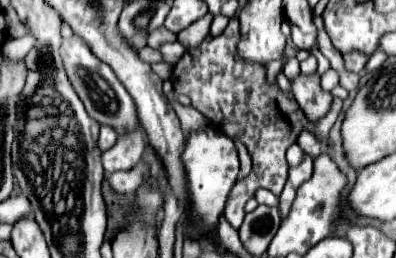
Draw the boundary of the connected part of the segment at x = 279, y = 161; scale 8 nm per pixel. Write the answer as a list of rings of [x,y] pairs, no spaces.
[[[230,19],[230,25],[224,29],[222,35],[206,35],[206,39],[198,47],[188,47],[172,71],[174,91],[178,95],[184,95],[184,89],[190,89],[188,97],[192,99],[192,107],[198,109],[212,125],[216,125],[218,121],[224,135],[238,137],[252,157],[250,175],[238,181],[232,189],[232,195],[228,197],[226,219],[234,229],[242,225],[242,219],[246,215],[244,205],[248,199],[254,197],[256,189],[264,187],[280,195],[288,177],[288,163],[284,155],[286,149],[292,143],[296,143],[300,131],[310,129],[318,139],[322,139],[324,135],[328,135],[342,111],[342,99],[334,99],[332,111],[320,123],[308,123],[308,119],[304,119],[304,113],[298,109],[294,101],[286,99],[278,87],[270,87],[266,83],[264,67],[244,67],[244,63],[236,59],[238,39],[238,19]]]

